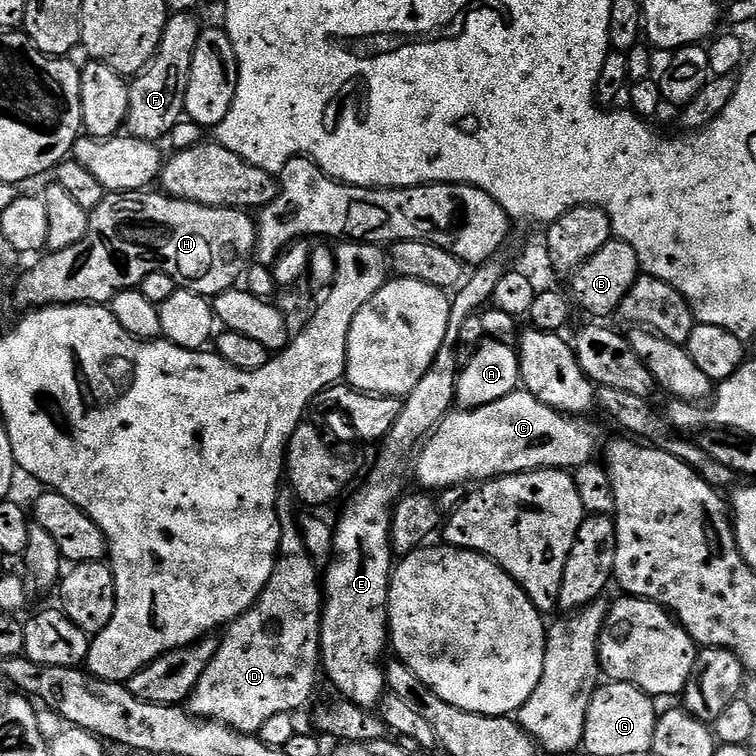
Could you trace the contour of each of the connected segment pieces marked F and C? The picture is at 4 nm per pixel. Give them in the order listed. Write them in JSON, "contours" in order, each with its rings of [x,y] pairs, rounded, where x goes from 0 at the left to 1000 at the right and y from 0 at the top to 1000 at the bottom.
{"contours":[[[[228,16],[220,29],[220,40],[214,40],[209,66],[193,89],[173,102],[169,111],[169,149],[164,156],[168,179],[184,185],[212,188],[216,180],[218,184],[226,176],[231,164],[239,163],[245,152],[243,131],[251,103],[251,82],[257,82],[257,61],[262,61],[267,41],[267,32],[259,24],[251,16]]],[[[692,516],[669,521],[669,526],[659,526],[659,532],[648,532],[643,537],[599,542],[582,557],[582,562],[549,599],[550,635],[556,639],[552,642],[561,648],[581,648],[607,640],[619,643],[623,635],[644,638],[659,630],[683,630],[688,624],[708,627],[713,619],[759,622],[771,614],[784,612],[788,577],[782,563],[772,558],[761,550],[734,545],[728,537],[712,532],[706,521]]]]}

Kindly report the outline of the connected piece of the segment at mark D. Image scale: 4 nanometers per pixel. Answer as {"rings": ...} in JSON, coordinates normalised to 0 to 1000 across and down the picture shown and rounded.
{"rings":[[[376,643],[372,644],[369,653],[365,656],[365,679],[368,680],[368,685],[370,687],[370,716],[368,717],[368,733],[365,734],[365,742],[362,743],[362,759],[357,759],[357,770],[352,770],[352,775],[347,780],[347,786],[339,792],[336,796],[336,802],[329,810],[321,810],[313,820],[307,821],[306,825],[300,827],[299,835],[295,837],[298,839],[296,843],[290,843],[287,854],[286,854],[286,864],[283,865],[283,870],[278,870],[278,881],[272,881],[272,886],[267,892],[267,897],[262,897],[262,907],[257,907],[257,913],[254,914],[254,919],[249,922],[246,927],[246,937],[247,940],[253,942],[257,947],[263,947],[267,952],[287,952],[290,958],[302,958],[310,966],[315,966],[316,968],[325,968],[329,971],[339,971],[343,970],[344,962],[347,960],[347,955],[353,955],[357,948],[362,944],[373,944],[374,942],[384,942],[390,943],[393,940],[392,937],[397,937],[401,934],[402,930],[406,929],[407,925],[413,921],[413,914],[418,910],[418,889],[421,894],[421,885],[425,882],[423,876],[423,812],[426,808],[426,767],[425,763],[421,761],[421,746],[419,742],[413,739],[411,733],[405,728],[405,720],[402,713],[397,706],[397,696],[394,692],[394,676],[392,677],[392,672],[394,673],[394,663],[390,656],[386,655],[386,647]]]}

